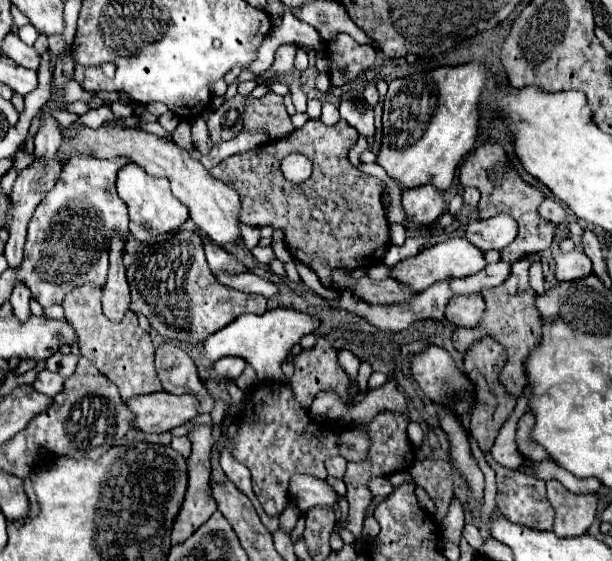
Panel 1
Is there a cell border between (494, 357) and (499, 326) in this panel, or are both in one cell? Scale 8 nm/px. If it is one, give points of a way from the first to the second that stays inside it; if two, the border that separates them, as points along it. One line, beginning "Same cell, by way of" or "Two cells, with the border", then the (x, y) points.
Two cells, with the border (468, 349), (473, 346), (476, 340), (481, 340), (487, 335), (493, 336), (501, 345), (505, 346), (507, 362), (499, 377), (501, 384)

